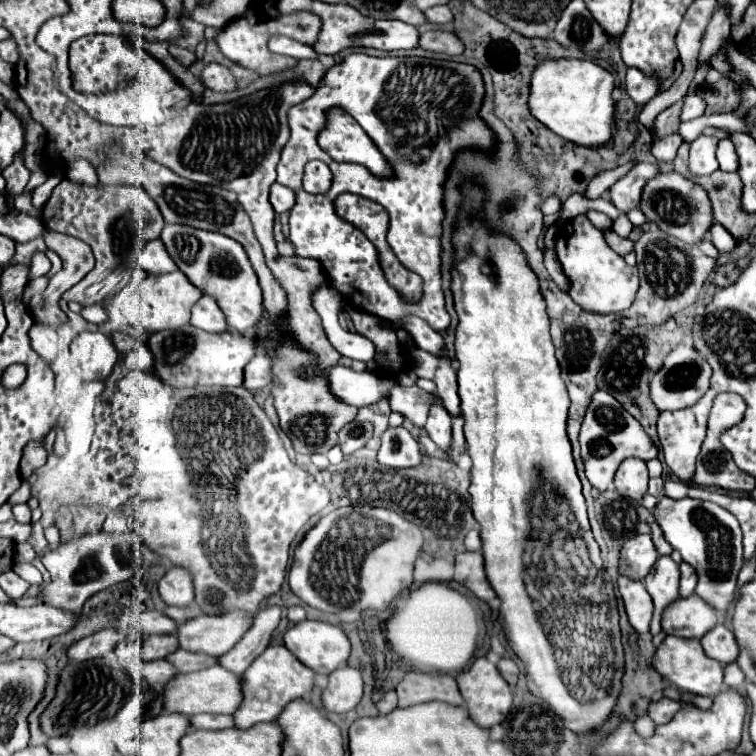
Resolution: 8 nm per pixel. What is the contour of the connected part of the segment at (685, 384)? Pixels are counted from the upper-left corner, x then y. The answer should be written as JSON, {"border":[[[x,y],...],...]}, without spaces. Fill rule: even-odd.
{"border":[[[682,343],[664,359],[662,367],[650,377],[650,399],[658,411],[686,409],[694,405],[702,397],[702,393],[706,393],[708,385],[710,385],[710,365],[706,363],[706,359],[694,353],[694,347],[690,343]]]}

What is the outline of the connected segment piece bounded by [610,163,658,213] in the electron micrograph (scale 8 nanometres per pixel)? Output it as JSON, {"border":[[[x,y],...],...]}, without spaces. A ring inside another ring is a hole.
{"border":[[[634,165],[622,179],[618,179],[612,185],[610,191],[610,199],[612,203],[622,211],[628,213],[630,209],[638,207],[640,195],[642,195],[642,185],[646,185],[648,177],[654,177],[654,173],[658,173],[658,165]]]}

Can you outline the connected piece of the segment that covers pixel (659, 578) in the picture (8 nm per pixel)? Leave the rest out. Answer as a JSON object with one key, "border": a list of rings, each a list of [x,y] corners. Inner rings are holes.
{"border":[[[658,557],[658,561],[650,569],[648,577],[644,579],[644,585],[646,585],[648,593],[652,595],[654,603],[654,613],[650,623],[650,633],[653,636],[660,631],[662,611],[680,597],[678,581],[680,581],[678,565],[670,557]]]}

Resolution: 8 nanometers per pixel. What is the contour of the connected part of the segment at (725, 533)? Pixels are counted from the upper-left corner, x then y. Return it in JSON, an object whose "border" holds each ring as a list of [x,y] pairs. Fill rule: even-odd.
{"border":[[[662,495],[654,509],[654,519],[662,527],[666,541],[698,573],[696,595],[714,605],[724,615],[736,599],[736,577],[742,567],[742,531],[732,513],[724,507],[700,499],[670,499]]]}

